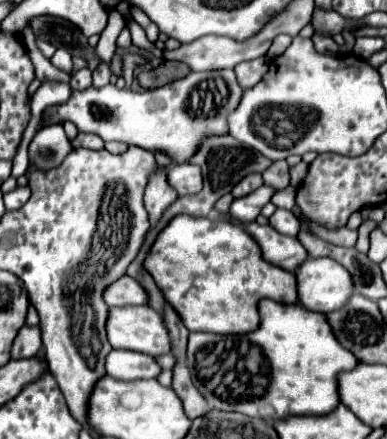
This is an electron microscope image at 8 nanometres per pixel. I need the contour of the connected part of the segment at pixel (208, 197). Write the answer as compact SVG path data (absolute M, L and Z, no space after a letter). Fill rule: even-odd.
M220 136L220 138L210 138L204 146L200 146L200 152L196 154L196 158L192 158L190 162L202 162L202 174L204 174L204 188L200 194L196 196L184 196L178 198L162 216L160 228L168 224L168 220L172 216L178 214L188 214L188 216L208 216L216 204L218 198L222 198L224 194L228 194L244 176L248 174L264 174L264 170L268 170L268 164L272 164L272 160L264 158L260 152L252 150L250 146L244 146L242 142L236 142L236 138L232 136Z

